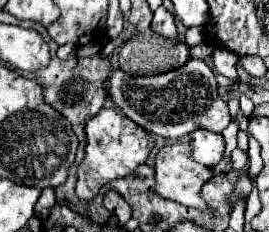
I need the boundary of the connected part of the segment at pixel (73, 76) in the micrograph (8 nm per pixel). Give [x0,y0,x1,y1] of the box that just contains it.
[22,42,110,164]

